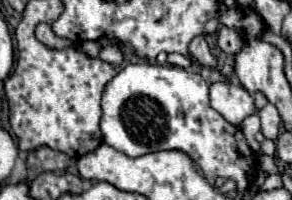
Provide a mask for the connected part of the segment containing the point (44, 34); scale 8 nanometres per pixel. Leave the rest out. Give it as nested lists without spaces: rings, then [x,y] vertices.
[[[39,23],[39,25],[37,25],[37,39],[39,39],[41,43],[45,43],[47,47],[51,47],[51,49],[63,49],[63,47],[71,45],[69,39],[57,37],[47,23]]]

